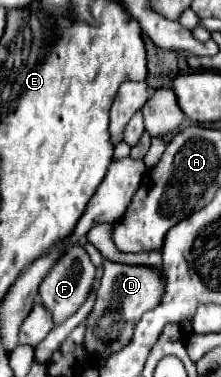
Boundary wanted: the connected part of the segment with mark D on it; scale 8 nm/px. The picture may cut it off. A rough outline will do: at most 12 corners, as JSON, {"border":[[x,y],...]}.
{"border":[[103,261],[85,347],[105,359],[161,303],[165,277]]}

